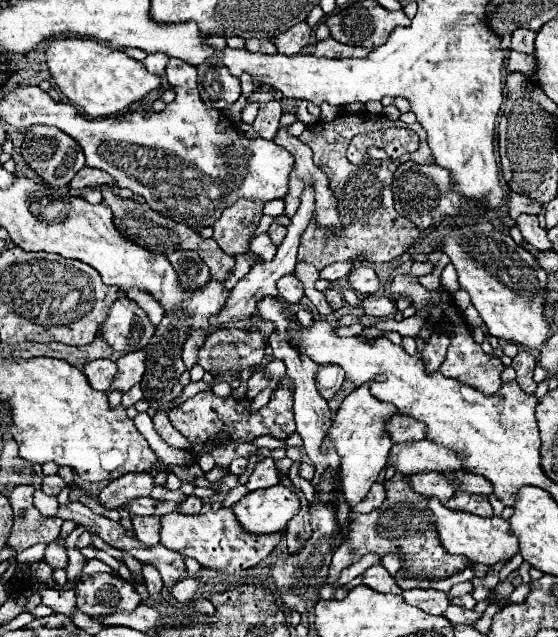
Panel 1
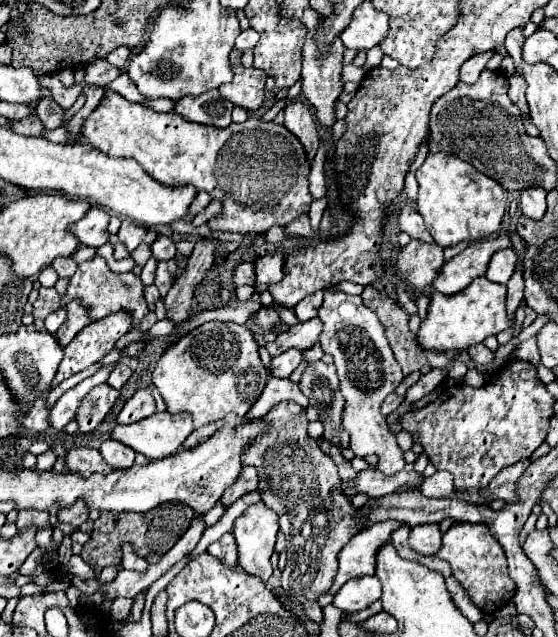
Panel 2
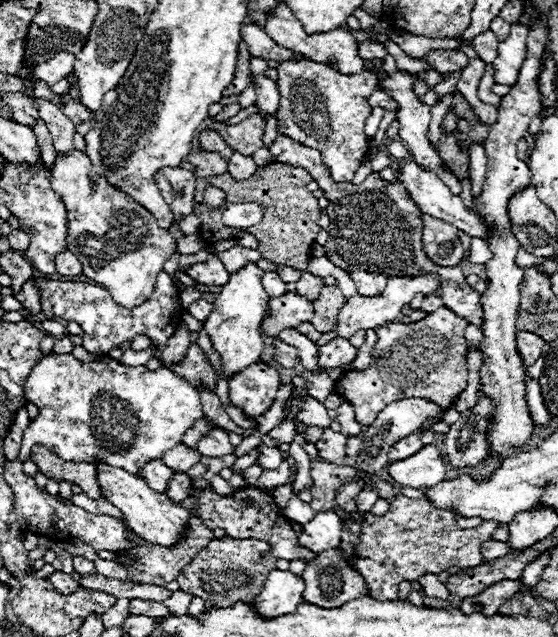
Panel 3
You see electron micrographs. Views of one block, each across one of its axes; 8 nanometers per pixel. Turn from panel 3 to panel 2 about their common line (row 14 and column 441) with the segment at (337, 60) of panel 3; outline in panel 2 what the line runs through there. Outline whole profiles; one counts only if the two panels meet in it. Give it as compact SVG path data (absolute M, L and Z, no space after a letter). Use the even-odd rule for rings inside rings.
M506 234L498 238L472 242L462 254L444 262L440 274L436 276L436 282L432 282L428 292L440 292L444 296L458 294L460 290L470 286L474 278L486 274L490 256L502 248L510 248L510 238Z

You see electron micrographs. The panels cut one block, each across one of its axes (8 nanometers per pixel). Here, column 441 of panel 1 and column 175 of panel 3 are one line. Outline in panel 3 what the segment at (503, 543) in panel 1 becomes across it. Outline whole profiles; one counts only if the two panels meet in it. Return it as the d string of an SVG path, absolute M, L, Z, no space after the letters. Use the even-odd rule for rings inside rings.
M96 460L94 464L98 464L98 484L102 488L102 498L106 498L116 508L120 508L120 512L126 516L132 532L136 532L140 538L144 538L152 544L160 544L160 546L172 546L182 536L182 528L188 520L186 508L172 502L164 492L154 492L140 476L134 476L122 468L110 466L102 460Z

